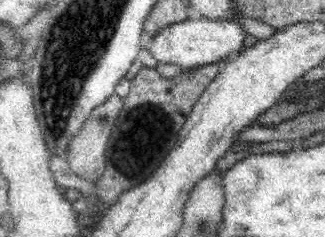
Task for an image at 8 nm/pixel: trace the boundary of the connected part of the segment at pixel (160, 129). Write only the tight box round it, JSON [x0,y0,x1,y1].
[50,59,227,212]

